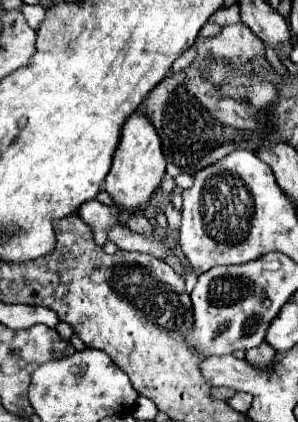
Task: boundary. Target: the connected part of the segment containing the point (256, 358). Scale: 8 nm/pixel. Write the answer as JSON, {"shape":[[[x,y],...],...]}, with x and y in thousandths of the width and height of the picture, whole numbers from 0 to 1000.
{"shape":[[[883,810],[883,820],[862,820],[856,829],[829,829],[829,844],[822,844],[822,853],[836,863],[849,863],[849,867],[862,867],[876,877],[909,872],[916,848],[923,848],[923,829],[896,810]]]}

